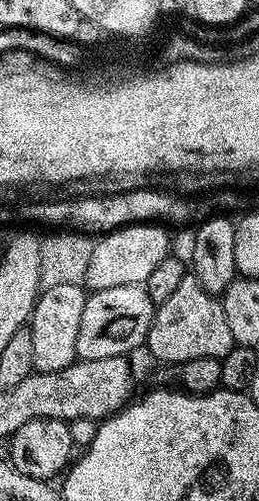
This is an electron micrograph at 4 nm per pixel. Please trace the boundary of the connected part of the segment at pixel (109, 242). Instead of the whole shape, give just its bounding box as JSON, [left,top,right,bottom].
[82,225,171,292]

